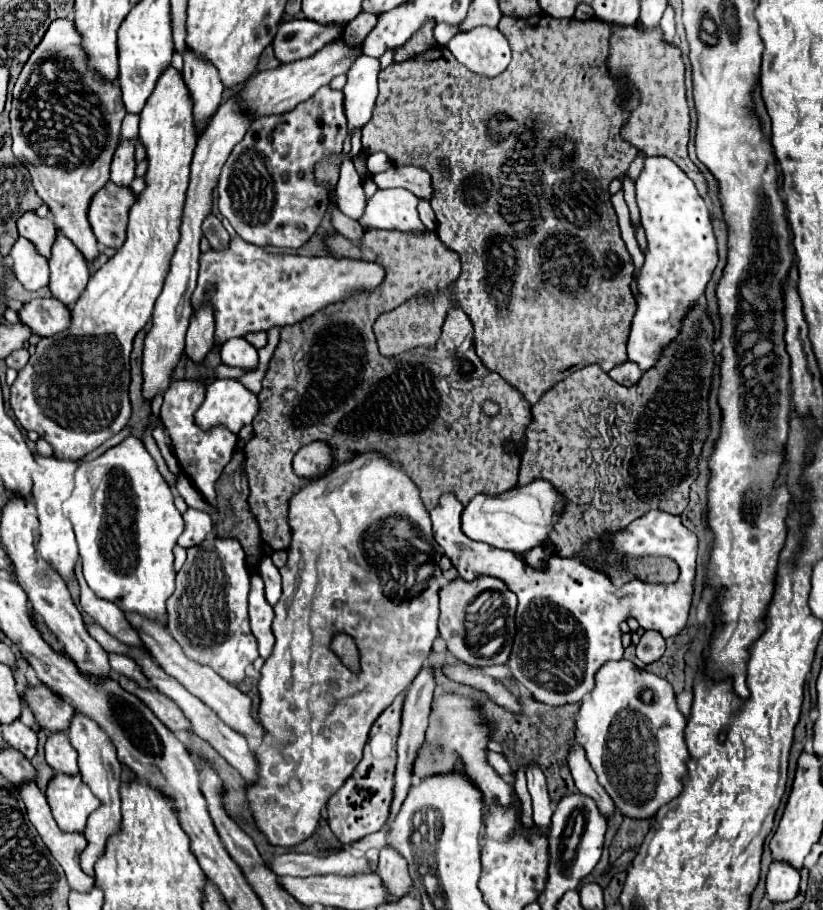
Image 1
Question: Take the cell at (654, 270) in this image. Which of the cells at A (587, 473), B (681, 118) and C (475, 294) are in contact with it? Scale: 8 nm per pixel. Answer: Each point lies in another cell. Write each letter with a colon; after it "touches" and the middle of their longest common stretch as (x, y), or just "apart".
A: touches (675, 338)
B: touches (682, 171)
C: touches (630, 327)

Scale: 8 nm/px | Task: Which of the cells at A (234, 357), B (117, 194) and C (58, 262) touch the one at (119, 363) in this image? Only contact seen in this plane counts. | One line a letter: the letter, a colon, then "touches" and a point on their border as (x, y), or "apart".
A: apart
B: touches (127, 223)
C: touches (82, 292)

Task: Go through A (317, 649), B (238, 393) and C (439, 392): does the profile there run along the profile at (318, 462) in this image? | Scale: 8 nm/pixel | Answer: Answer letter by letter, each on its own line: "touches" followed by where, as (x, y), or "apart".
A: touches (323, 473)
B: apart
C: touches (303, 447)

